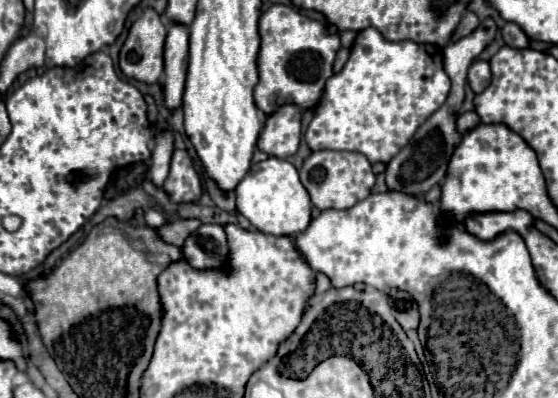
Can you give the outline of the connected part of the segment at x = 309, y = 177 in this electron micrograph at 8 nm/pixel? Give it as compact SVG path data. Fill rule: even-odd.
M318 150L312 152L302 168L300 168L300 180L304 188L308 190L312 204L320 210L328 208L352 208L356 202L370 196L370 190L374 186L374 172L370 162L360 152L334 152L334 150Z

